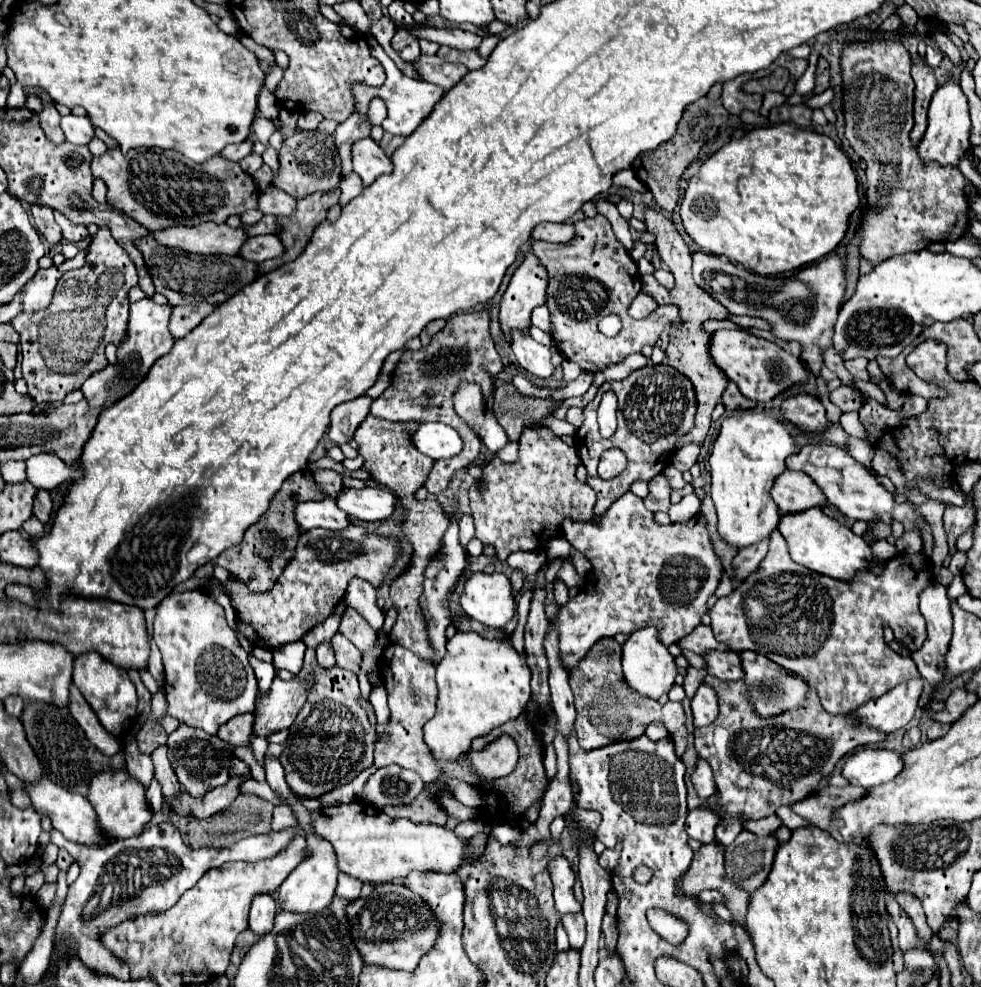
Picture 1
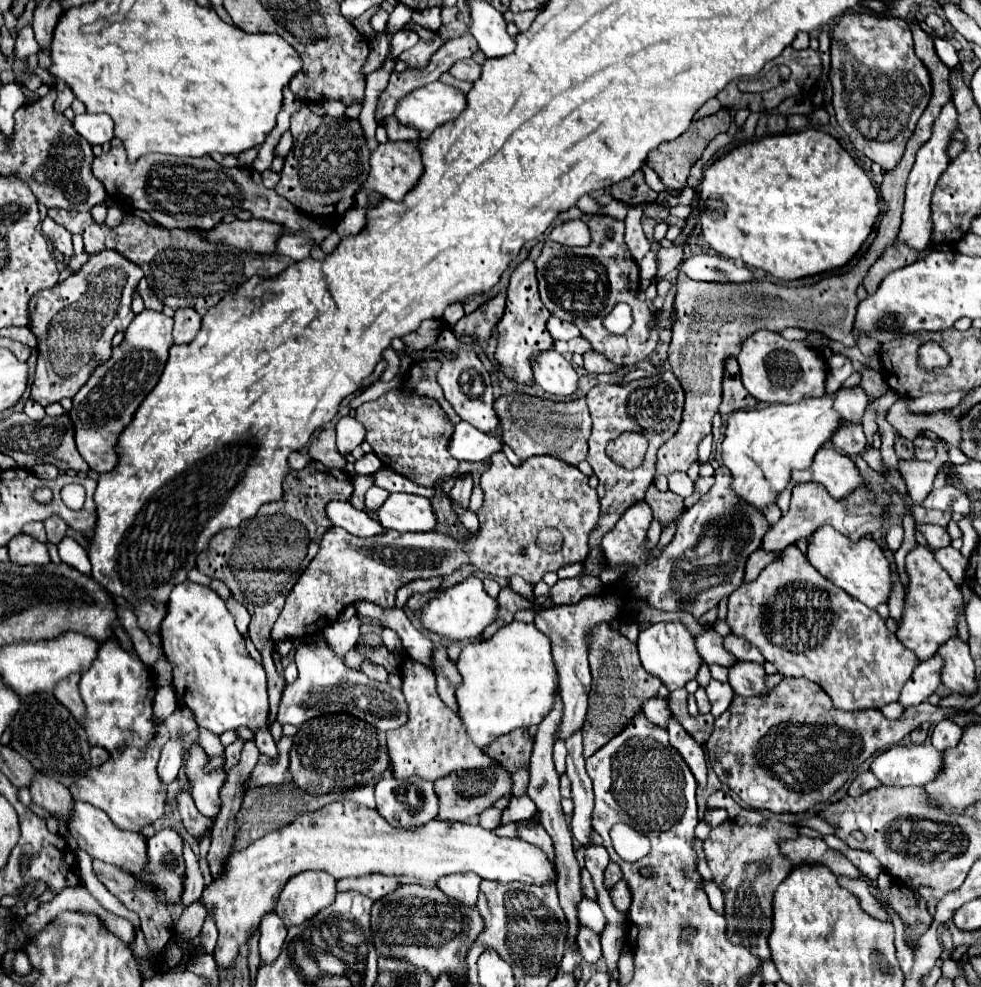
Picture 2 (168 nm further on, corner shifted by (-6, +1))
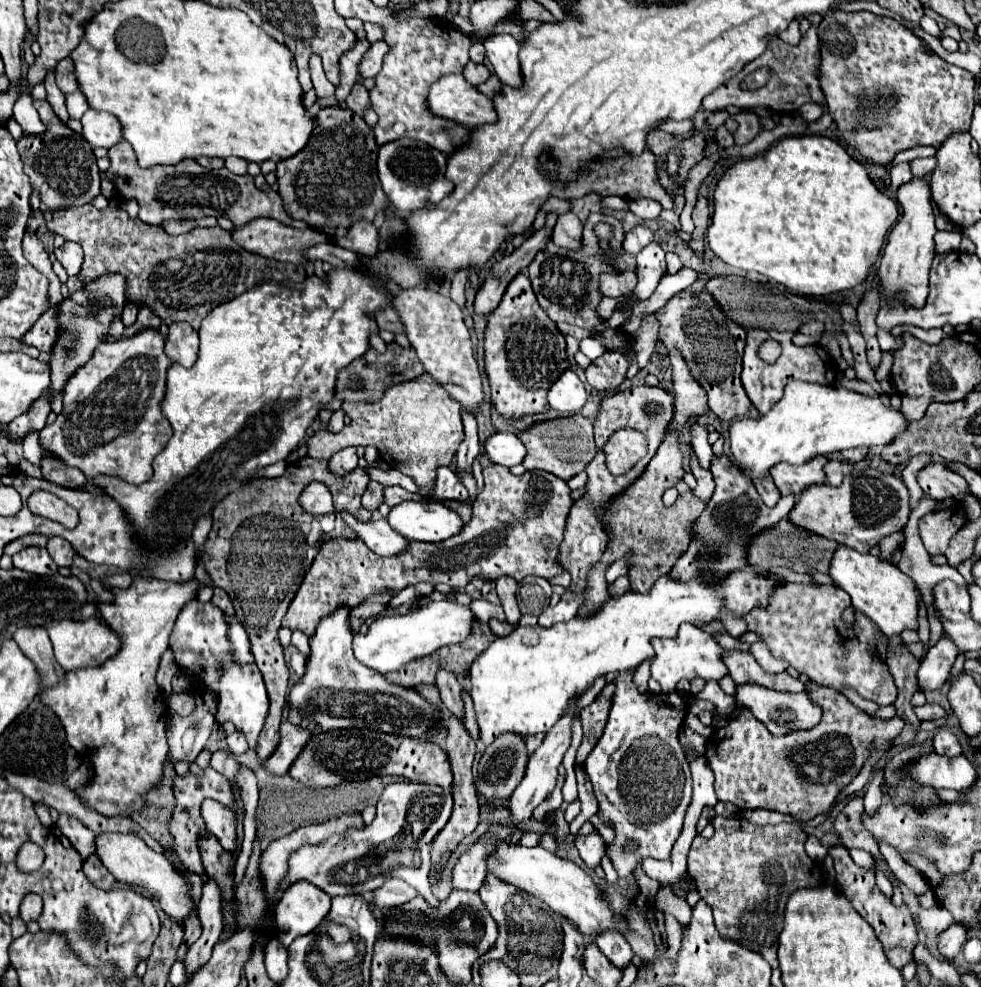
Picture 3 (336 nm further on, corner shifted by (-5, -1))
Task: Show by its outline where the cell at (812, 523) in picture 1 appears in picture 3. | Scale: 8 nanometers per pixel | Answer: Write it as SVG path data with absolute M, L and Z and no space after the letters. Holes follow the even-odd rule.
M838 545L834 551L834 561L830 561L828 575L834 585L844 589L852 597L852 605L856 611L868 615L886 637L898 635L904 629L918 627L918 593L914 581L902 573L894 563L882 561L870 553L858 553L846 545Z

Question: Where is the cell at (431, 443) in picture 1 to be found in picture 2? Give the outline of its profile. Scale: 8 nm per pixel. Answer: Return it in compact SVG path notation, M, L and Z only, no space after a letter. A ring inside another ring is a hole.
M465 421L455 425L455 435L451 437L451 455L455 455L455 459L489 461L491 455L499 451L503 451L501 437L483 433Z

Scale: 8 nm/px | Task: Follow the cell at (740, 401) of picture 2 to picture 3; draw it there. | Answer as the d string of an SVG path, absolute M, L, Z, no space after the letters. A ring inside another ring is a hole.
M682 291L674 299L670 299L666 307L658 309L656 315L660 321L660 339L664 341L666 349L680 349L694 379L698 379L706 389L712 413L722 421L744 417L752 407L752 401L748 399L740 383L746 331L722 313L708 293L690 295Z

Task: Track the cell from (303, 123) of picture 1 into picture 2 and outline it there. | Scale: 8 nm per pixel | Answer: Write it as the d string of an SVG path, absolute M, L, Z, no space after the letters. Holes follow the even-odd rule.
M325 101L323 103L323 115L341 117L343 113L345 113L345 103L341 103L341 101Z

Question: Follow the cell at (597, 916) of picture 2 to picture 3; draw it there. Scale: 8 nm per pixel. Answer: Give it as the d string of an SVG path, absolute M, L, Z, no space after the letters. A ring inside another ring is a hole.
M602 933L602 937L598 937L596 945L620 969L626 967L634 957L628 941L620 933Z

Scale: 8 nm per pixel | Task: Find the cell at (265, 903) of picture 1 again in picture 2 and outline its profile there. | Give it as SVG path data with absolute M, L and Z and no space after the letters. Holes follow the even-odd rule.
M269 913L261 919L259 931L261 931L261 939L259 939L261 959L263 963L273 963L281 953L281 945L287 937L287 927L283 927L283 921L279 919L279 915Z

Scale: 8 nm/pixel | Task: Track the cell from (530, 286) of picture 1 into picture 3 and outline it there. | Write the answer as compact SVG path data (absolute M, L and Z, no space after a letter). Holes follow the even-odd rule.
M518 273L510 281L500 305L488 315L484 349L486 373L492 387L492 403L500 415L520 417L550 409L546 391L558 379L558 375L570 367L570 361L566 357L562 333L538 305L530 279L524 273Z

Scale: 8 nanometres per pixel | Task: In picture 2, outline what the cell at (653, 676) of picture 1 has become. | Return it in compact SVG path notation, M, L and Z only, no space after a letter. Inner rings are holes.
M655 623L649 629L639 633L639 657L647 673L655 675L661 679L661 683L669 689L675 691L683 687L689 679L695 679L703 659L697 653L695 647L695 637L689 633L689 629L683 623Z

